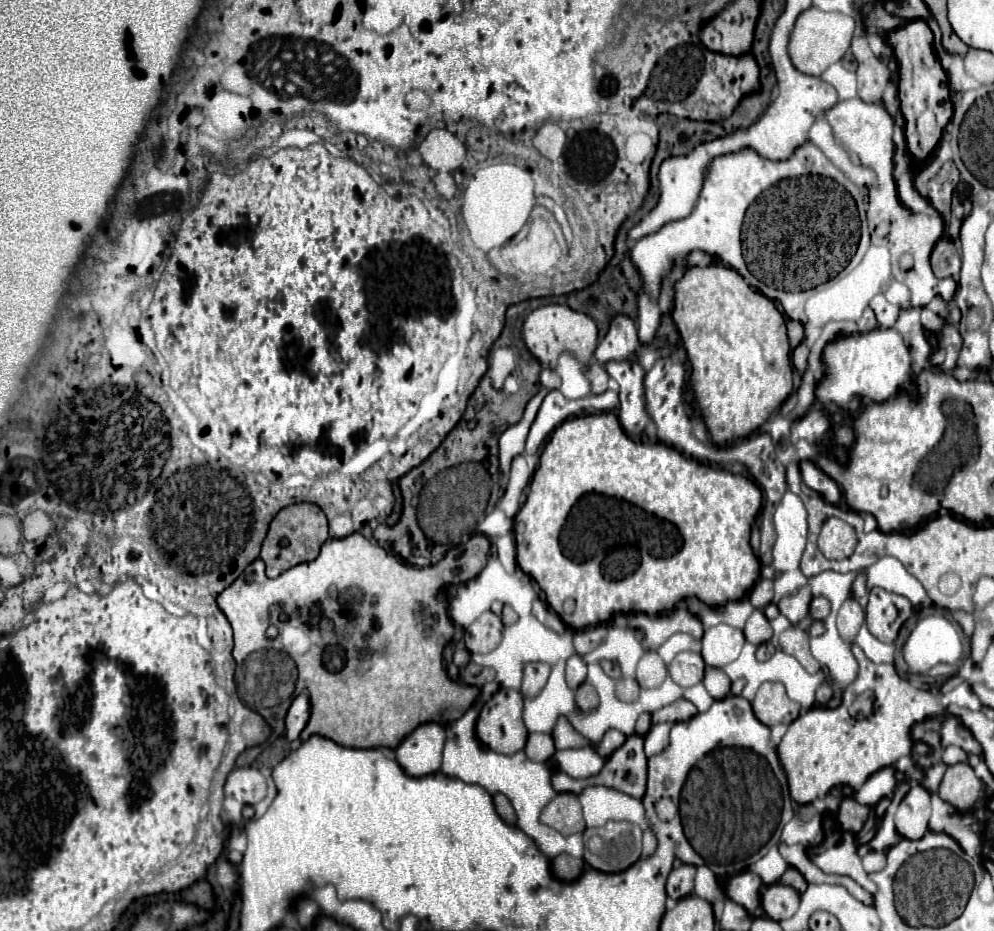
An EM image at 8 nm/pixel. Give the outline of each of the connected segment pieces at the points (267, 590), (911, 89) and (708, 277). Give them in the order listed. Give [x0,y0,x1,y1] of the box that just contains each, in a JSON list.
[[217,558,271,666],[887,20,953,162],[673,264,793,444]]

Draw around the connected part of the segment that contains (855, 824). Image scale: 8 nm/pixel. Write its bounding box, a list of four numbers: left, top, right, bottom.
[839,796,871,832]

